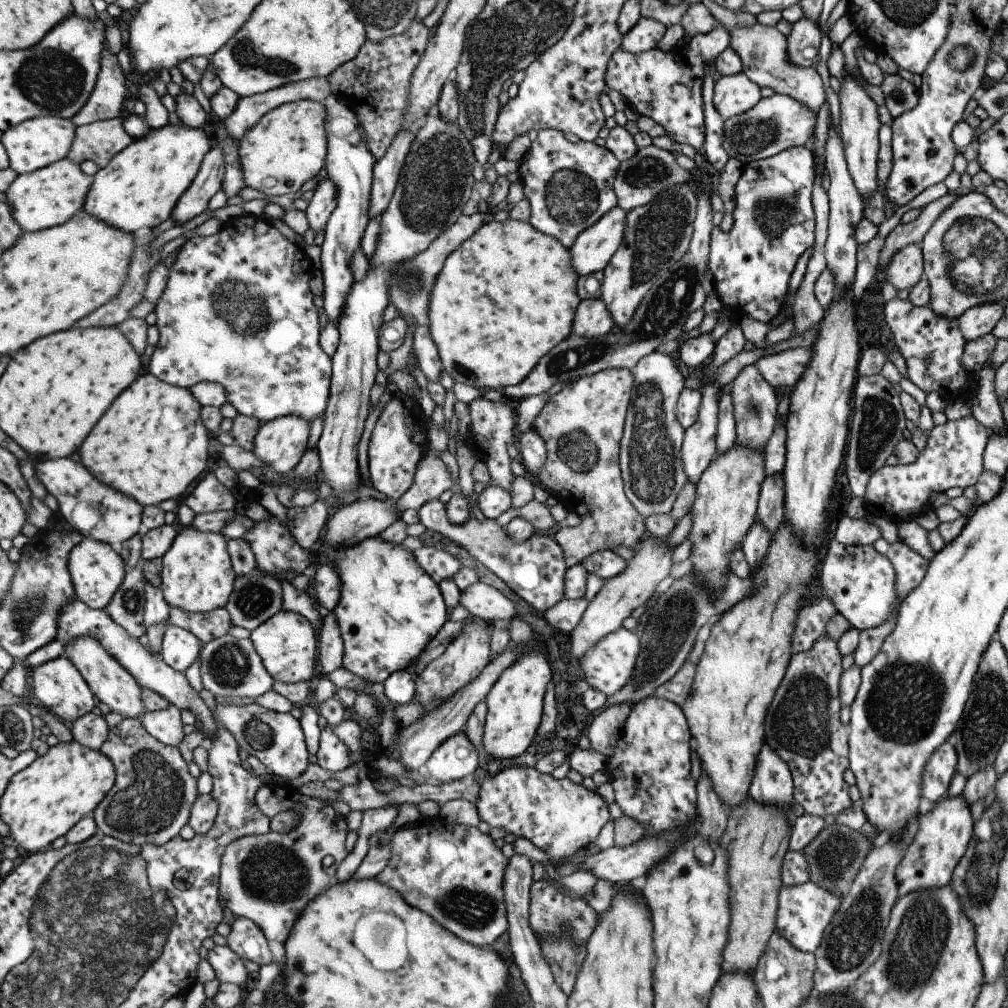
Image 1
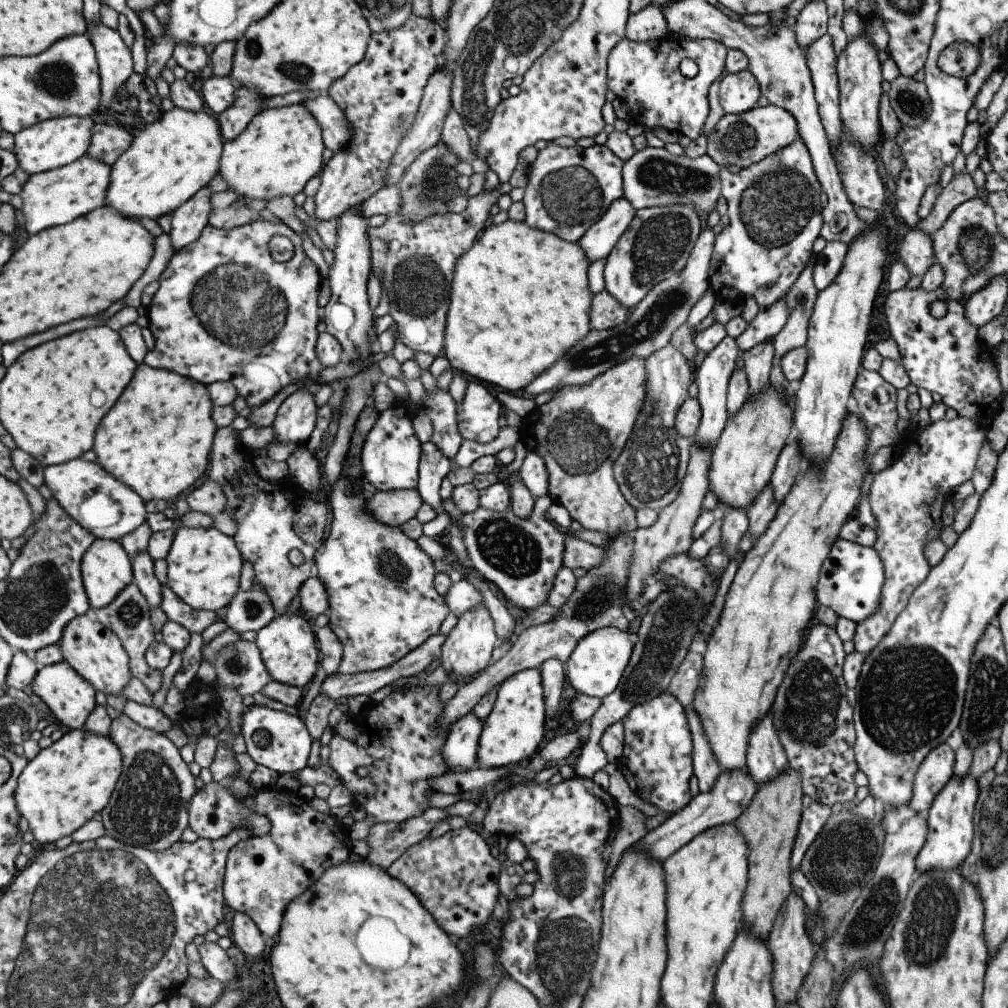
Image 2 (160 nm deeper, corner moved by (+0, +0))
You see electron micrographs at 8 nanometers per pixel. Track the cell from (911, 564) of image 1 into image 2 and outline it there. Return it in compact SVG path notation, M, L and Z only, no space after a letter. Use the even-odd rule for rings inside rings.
M957 416L951 420L945 418L930 420L924 428L919 429L916 440L905 441L904 452L896 453L890 465L872 474L873 481L867 496L869 508L875 517L876 537L871 548L882 562L884 581L875 610L856 624L852 641L854 650L859 654L865 656L877 646L877 643L887 634L895 617L905 608L911 593L925 580L931 567L923 555L923 546L933 538L938 538L941 532L939 525L941 507L950 499L951 490L955 486L971 478L979 449L985 440L985 431L969 419Z

